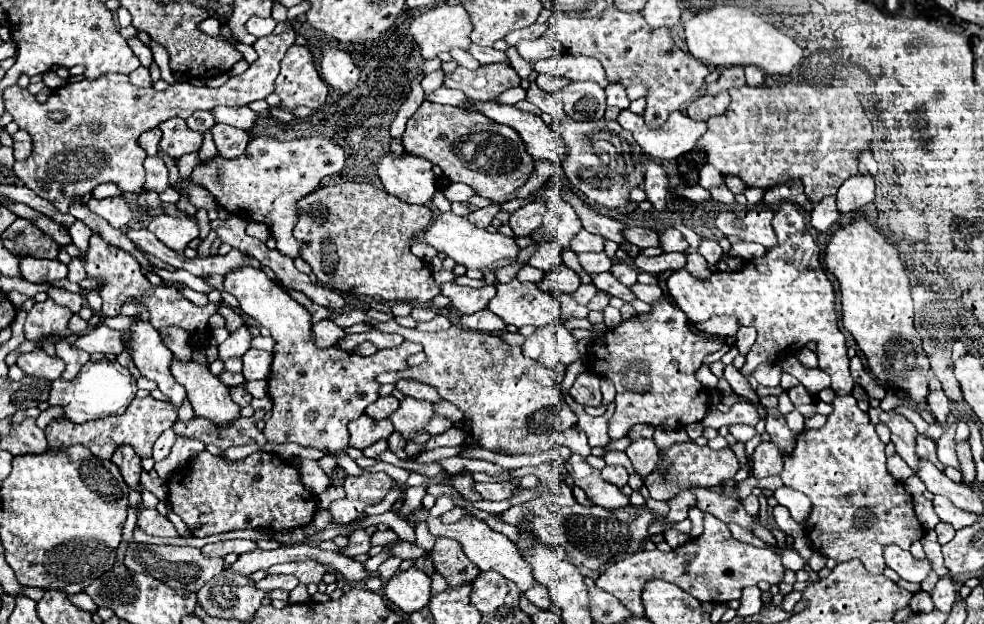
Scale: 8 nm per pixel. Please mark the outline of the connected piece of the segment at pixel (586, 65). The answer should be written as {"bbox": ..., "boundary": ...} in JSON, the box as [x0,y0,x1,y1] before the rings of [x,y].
{"bbox":[532,54,608,88],"boundary":[[[560,54],[554,58],[538,60],[532,64],[536,72],[546,72],[552,76],[566,76],[570,80],[594,80],[602,88],[608,86],[608,80],[604,76],[604,68],[594,58],[580,58],[570,54]]]}

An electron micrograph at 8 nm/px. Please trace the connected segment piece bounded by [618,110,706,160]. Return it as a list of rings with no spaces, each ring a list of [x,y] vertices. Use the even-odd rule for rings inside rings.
[[[622,110],[618,116],[618,124],[632,132],[634,140],[642,146],[644,154],[650,154],[658,160],[674,160],[684,152],[694,148],[694,142],[706,132],[704,122],[694,122],[682,112],[670,114],[662,130],[650,130],[644,124],[644,118],[632,114],[630,110]]]

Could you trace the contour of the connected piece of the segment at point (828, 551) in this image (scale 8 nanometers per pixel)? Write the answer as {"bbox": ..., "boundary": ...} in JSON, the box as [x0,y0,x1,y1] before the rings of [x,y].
{"bbox":[780,396,924,574],"boundary":[[[836,396],[832,406],[834,412],[822,428],[798,434],[794,452],[784,456],[784,472],[780,478],[788,488],[804,492],[812,502],[812,512],[804,528],[816,552],[834,558],[836,562],[858,558],[870,574],[882,574],[886,568],[884,546],[898,544],[900,548],[910,548],[912,542],[924,536],[924,530],[914,514],[912,496],[904,490],[904,484],[892,478],[886,470],[884,442],[878,438],[868,414],[858,408],[854,396]]]}

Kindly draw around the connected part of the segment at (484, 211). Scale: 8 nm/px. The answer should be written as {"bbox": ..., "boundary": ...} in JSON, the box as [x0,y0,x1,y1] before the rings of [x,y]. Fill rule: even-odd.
{"bbox":[466,206,498,228],"boundary":[[[486,206],[486,208],[480,208],[480,210],[472,210],[466,218],[472,222],[472,224],[478,224],[478,228],[486,228],[490,222],[492,222],[492,218],[496,216],[496,210],[498,210],[498,206]]]}

